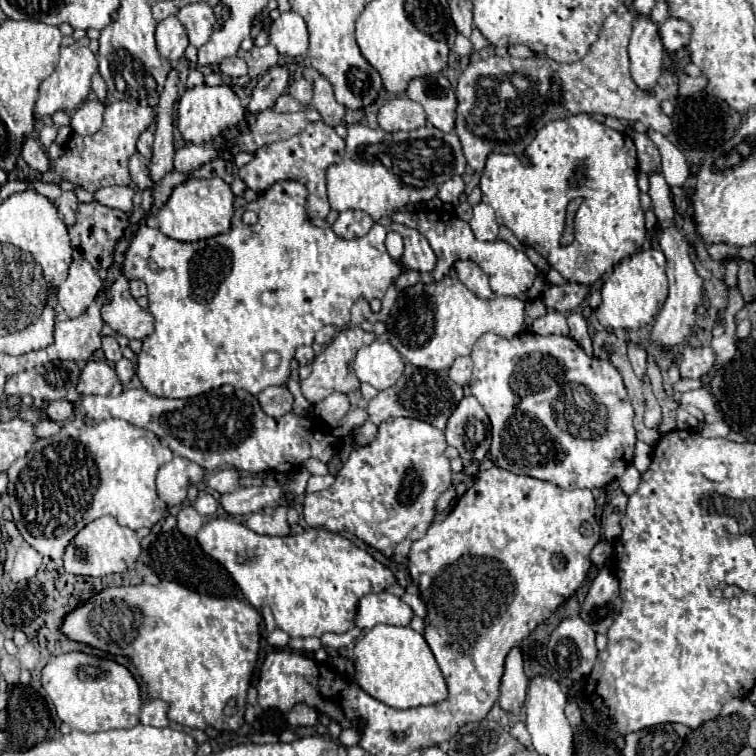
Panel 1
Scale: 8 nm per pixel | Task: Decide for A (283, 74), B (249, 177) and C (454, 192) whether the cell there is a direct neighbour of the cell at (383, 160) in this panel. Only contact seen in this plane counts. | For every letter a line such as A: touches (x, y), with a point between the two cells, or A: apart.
A: apart
B: touches (325, 174)
C: touches (446, 180)

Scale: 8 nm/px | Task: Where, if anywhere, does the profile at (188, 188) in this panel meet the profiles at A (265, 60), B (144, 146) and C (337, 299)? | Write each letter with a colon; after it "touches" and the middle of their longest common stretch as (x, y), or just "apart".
A: apart
B: apart
C: touches (199, 239)

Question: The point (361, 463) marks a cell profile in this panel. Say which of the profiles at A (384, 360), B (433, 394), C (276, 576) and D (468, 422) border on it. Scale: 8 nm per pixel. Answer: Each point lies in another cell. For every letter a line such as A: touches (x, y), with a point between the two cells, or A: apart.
A: apart
B: touches (416, 419)
C: touches (325, 529)
D: touches (445, 438)

